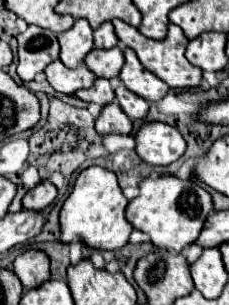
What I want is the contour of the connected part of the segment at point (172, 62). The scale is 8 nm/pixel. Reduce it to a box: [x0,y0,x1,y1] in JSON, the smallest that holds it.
[111,20,201,88]

